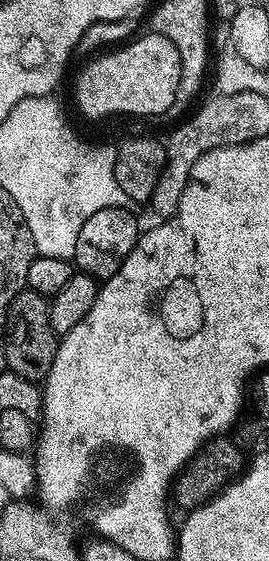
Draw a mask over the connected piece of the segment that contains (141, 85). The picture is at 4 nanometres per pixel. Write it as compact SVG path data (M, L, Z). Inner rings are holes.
M153 31L143 37L90 61L82 69L74 85L74 101L86 117L106 117L109 113L131 113L134 117L158 117L170 108L175 108L180 87L180 51L172 47L172 39Z

